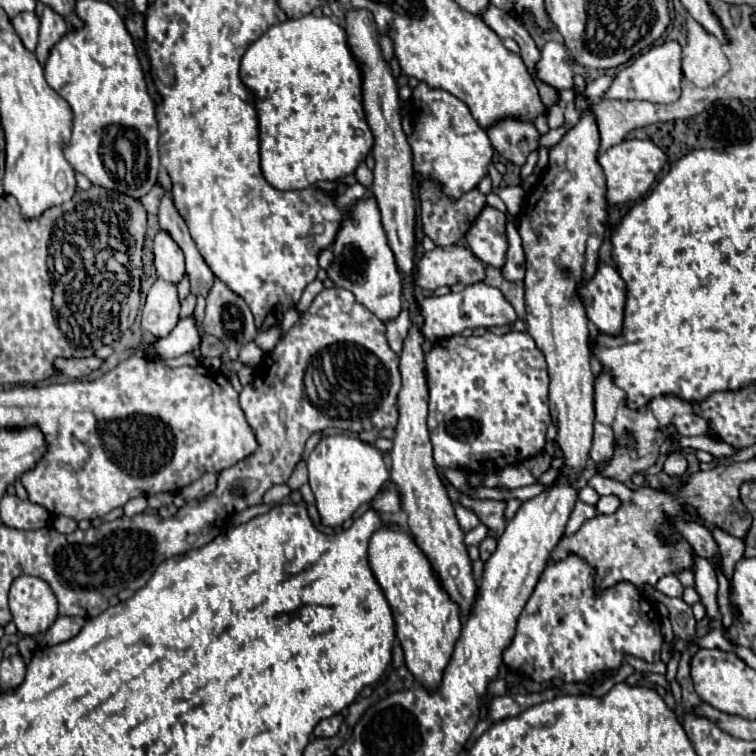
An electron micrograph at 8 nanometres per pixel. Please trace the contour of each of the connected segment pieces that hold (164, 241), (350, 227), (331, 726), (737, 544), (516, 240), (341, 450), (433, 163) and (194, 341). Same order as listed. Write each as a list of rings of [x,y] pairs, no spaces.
[[[164,232],[156,234],[154,238],[154,266],[158,278],[170,284],[180,284],[184,278],[184,254]]]
[[[374,198],[362,200],[354,208],[350,208],[348,218],[340,228],[340,234],[336,236],[332,252],[336,254],[336,260],[328,268],[330,280],[340,288],[348,288],[356,296],[356,300],[384,324],[398,318],[402,306],[402,284],[400,284],[402,278],[396,268],[394,254],[388,246],[380,222],[380,210]]]
[[[336,714],[336,716],[332,716],[332,718],[326,718],[326,720],[322,720],[322,722],[316,726],[314,736],[318,736],[318,738],[332,738],[332,736],[338,734],[340,724],[342,724],[342,716],[340,716],[340,714]]]
[[[714,526],[712,530],[712,538],[718,544],[718,552],[722,554],[722,568],[724,568],[724,576],[730,580],[732,578],[732,566],[744,556],[744,540],[736,538],[732,534],[728,534],[726,530],[722,530],[720,526]]]
[[[510,220],[506,226],[506,234],[508,234],[508,256],[506,256],[506,264],[502,266],[502,272],[504,272],[504,278],[512,282],[522,282],[524,280],[524,252],[522,252],[518,230],[514,228]]]
[[[328,436],[324,438],[308,458],[308,478],[310,488],[316,496],[316,508],[324,526],[342,526],[354,512],[370,502],[384,482],[388,480],[388,468],[384,464],[382,452],[366,442],[350,436]]]
[[[424,82],[412,90],[410,104],[416,118],[414,130],[408,136],[408,144],[414,154],[414,172],[422,178],[436,180],[450,200],[458,200],[488,176],[494,148],[486,136],[486,130],[474,120],[464,102],[446,90],[428,88]]]
[[[184,318],[178,322],[172,334],[168,334],[168,338],[158,338],[154,350],[162,358],[176,358],[192,352],[192,348],[196,348],[198,344],[200,344],[200,336],[198,336],[194,318]]]

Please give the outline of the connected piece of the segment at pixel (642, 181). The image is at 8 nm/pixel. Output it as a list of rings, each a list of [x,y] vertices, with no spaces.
[[[632,138],[632,140],[624,140],[624,142],[612,146],[604,154],[600,154],[598,162],[600,162],[604,176],[606,176],[608,204],[624,204],[624,202],[630,202],[630,200],[644,196],[650,190],[658,172],[666,164],[666,154],[650,140]]]

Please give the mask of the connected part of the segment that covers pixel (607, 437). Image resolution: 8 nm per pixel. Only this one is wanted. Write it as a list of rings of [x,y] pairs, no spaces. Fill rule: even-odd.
[[[594,424],[594,440],[590,448],[590,458],[596,464],[608,464],[614,456],[614,434],[610,426],[604,424]]]

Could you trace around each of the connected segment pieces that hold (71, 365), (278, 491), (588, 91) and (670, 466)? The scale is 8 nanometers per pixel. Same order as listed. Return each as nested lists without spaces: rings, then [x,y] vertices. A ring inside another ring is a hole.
[[[92,356],[92,358],[74,358],[74,360],[64,360],[64,358],[58,358],[56,362],[54,362],[54,366],[56,366],[56,370],[60,372],[60,374],[64,374],[64,376],[68,376],[68,378],[86,378],[90,372],[94,372],[94,370],[98,370],[100,366],[104,364],[104,360],[102,358],[98,358],[98,356]]]
[[[286,484],[276,485],[267,491],[263,496],[263,501],[266,504],[280,503],[289,497],[290,488]]]
[[[600,76],[586,85],[584,94],[590,99],[599,99],[608,90],[612,80],[611,76]]]
[[[672,452],[666,462],[664,462],[664,472],[670,476],[670,478],[676,478],[680,482],[684,482],[684,476],[686,476],[686,468],[688,468],[688,462],[686,458],[680,454],[680,452]]]

